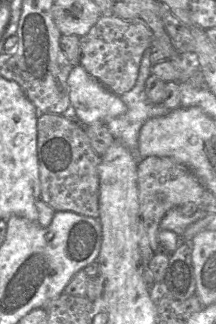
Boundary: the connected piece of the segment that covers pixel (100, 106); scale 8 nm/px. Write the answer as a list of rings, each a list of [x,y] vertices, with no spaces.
[[[82,65],[73,67],[68,77],[71,113],[82,125],[107,122],[123,115],[126,104],[120,95],[102,85]]]

